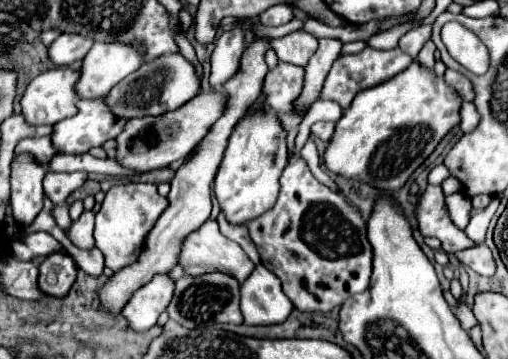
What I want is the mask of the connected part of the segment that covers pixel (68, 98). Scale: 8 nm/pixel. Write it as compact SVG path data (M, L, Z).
M55 67L33 79L21 97L23 115L31 125L55 125L77 113L77 69Z

